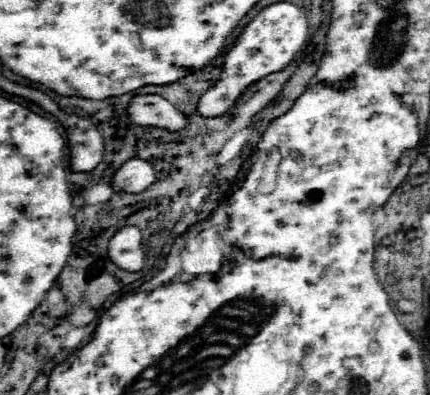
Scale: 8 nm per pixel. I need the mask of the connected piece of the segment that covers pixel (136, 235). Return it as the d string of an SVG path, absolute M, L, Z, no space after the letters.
M136 226L120 228L108 244L108 256L122 270L128 270L128 272L142 270L146 254L144 254L140 228Z

